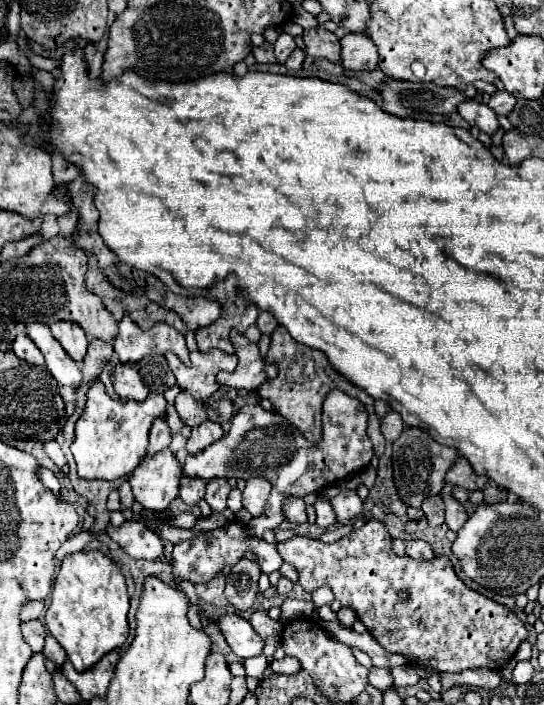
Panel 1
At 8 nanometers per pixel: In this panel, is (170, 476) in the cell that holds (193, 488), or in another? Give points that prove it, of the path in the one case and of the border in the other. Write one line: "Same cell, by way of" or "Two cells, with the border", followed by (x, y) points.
Two cells, with the border (178, 499), (180, 481), (183, 476)

